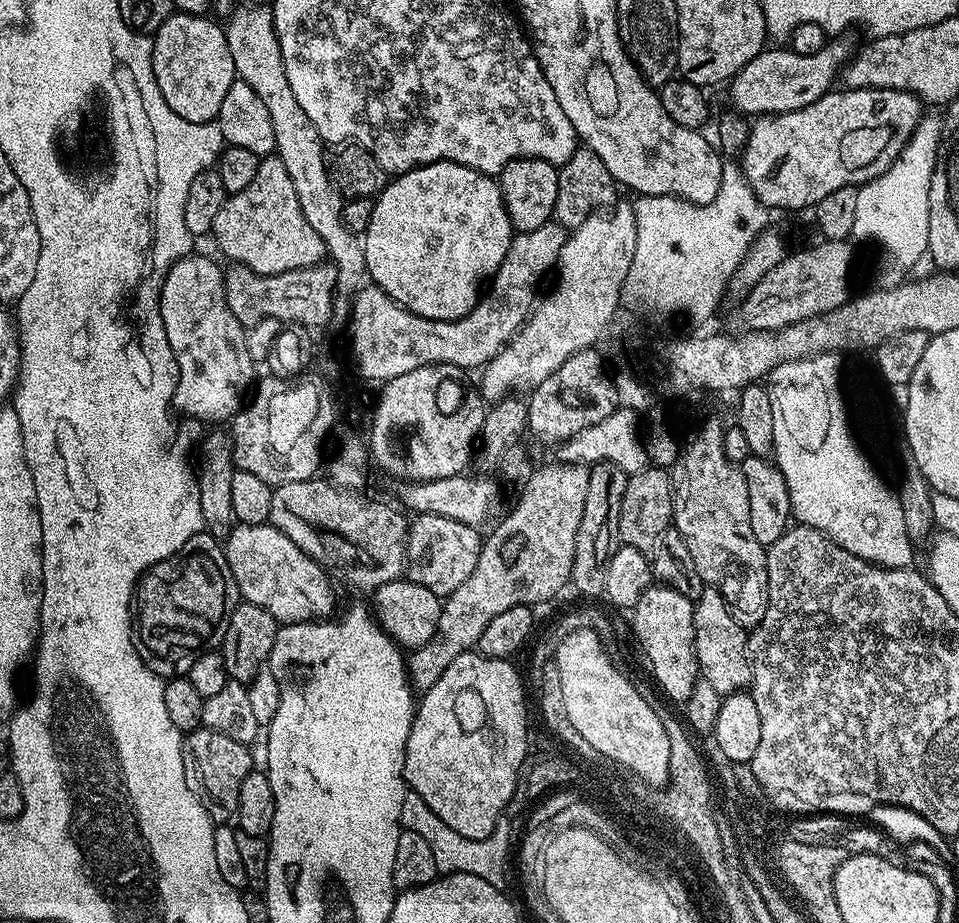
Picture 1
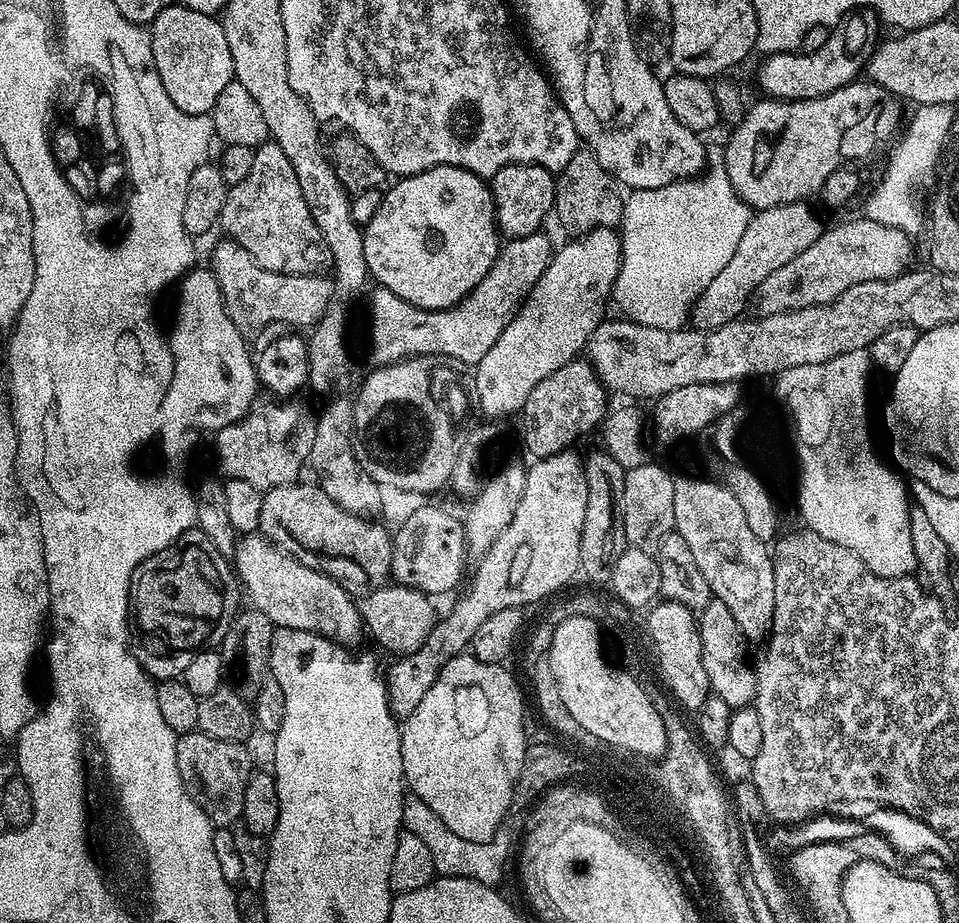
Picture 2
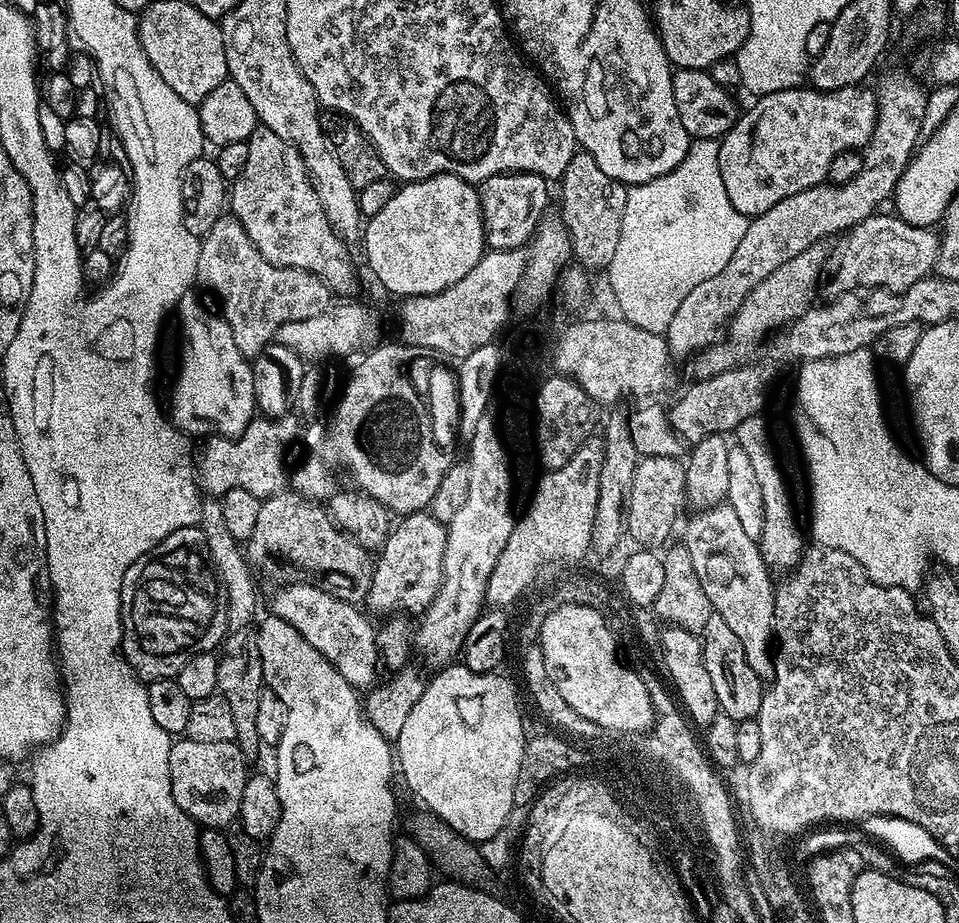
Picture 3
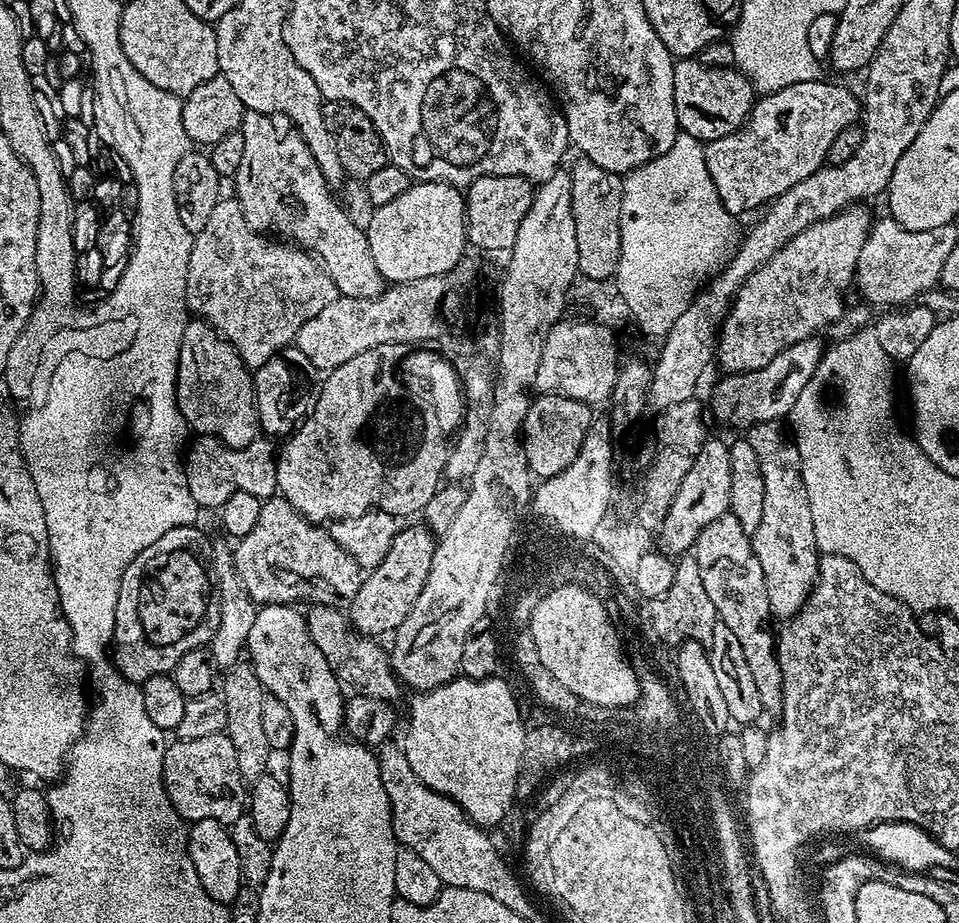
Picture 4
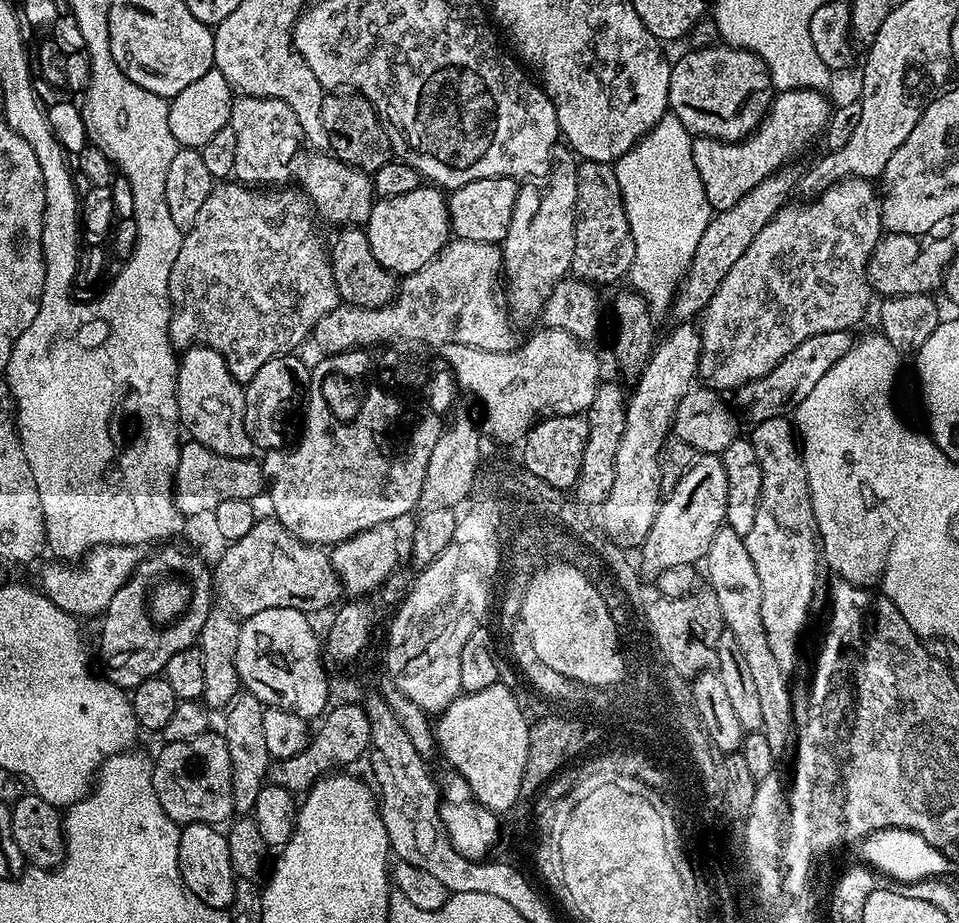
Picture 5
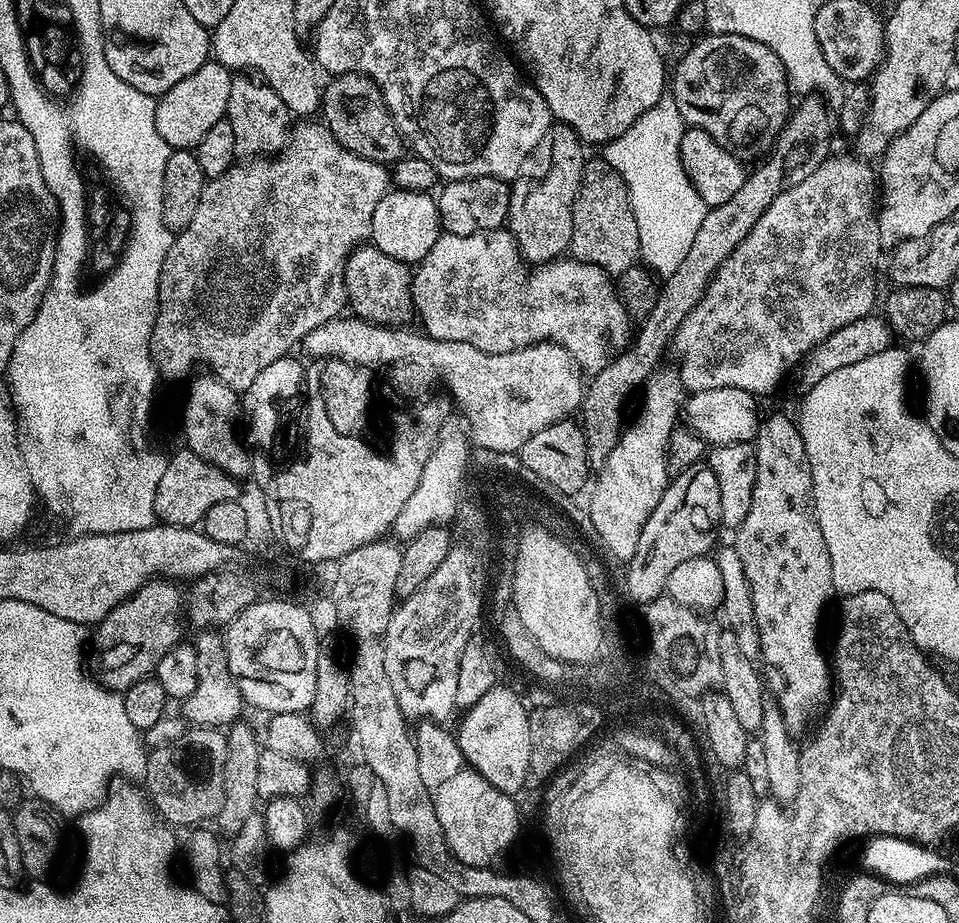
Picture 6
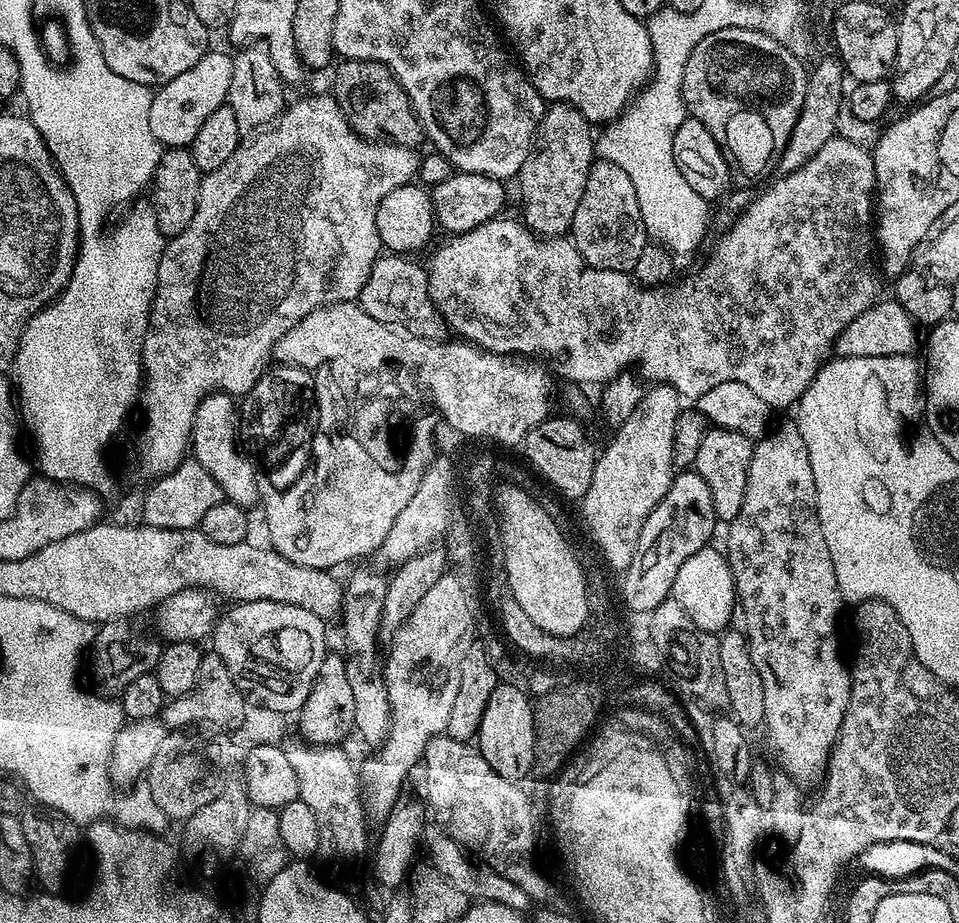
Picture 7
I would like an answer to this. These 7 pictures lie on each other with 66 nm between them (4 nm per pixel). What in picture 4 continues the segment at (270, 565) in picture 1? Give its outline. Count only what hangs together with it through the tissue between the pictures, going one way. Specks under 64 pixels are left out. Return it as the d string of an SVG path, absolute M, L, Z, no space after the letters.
M321 604L309 607L306 612L308 633L322 650L326 662L336 673L341 685L351 690L357 696L378 698L389 702L396 702L402 691L400 680L392 668L392 662L387 651L384 652L376 645L377 641L370 636L361 635L349 624L347 615L339 608L327 608Z

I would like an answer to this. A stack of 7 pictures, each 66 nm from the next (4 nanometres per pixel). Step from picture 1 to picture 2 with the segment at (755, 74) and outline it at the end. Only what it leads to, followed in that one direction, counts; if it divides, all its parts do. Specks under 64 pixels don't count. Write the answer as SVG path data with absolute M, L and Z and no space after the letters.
M855 8L831 25L828 37L818 50L806 52L774 52L763 57L756 80L765 97L773 100L809 100L834 94L842 86L852 83L867 69L868 60L881 43L880 15L872 8Z

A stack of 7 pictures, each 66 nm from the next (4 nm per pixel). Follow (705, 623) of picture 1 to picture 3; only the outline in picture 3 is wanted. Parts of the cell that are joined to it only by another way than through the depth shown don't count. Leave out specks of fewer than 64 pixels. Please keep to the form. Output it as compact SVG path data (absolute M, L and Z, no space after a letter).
M713 615L706 622L702 633L704 645L704 665L710 674L710 682L714 685L714 694L720 703L720 711L739 722L754 720L759 717L765 685L754 670L750 670L750 662L746 662L746 654L742 654L742 642L730 631L730 626L721 616Z

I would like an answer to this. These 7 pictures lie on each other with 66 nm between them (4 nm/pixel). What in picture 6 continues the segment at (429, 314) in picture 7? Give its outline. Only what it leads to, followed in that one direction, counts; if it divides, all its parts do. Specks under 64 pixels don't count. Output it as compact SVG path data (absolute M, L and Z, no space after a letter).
M365 242L360 245L359 248L354 249L352 253L348 256L348 261L346 262L346 270L344 271L344 281L346 282L346 288L348 290L348 302L347 307L351 310L357 317L363 320L368 320L371 324L380 324L387 326L404 326L409 322L408 319L413 319L414 309L412 307L412 277L414 275L413 269L407 264L403 264L401 260L395 260L390 258L390 254L382 254L382 250L378 250L376 245L371 242Z

